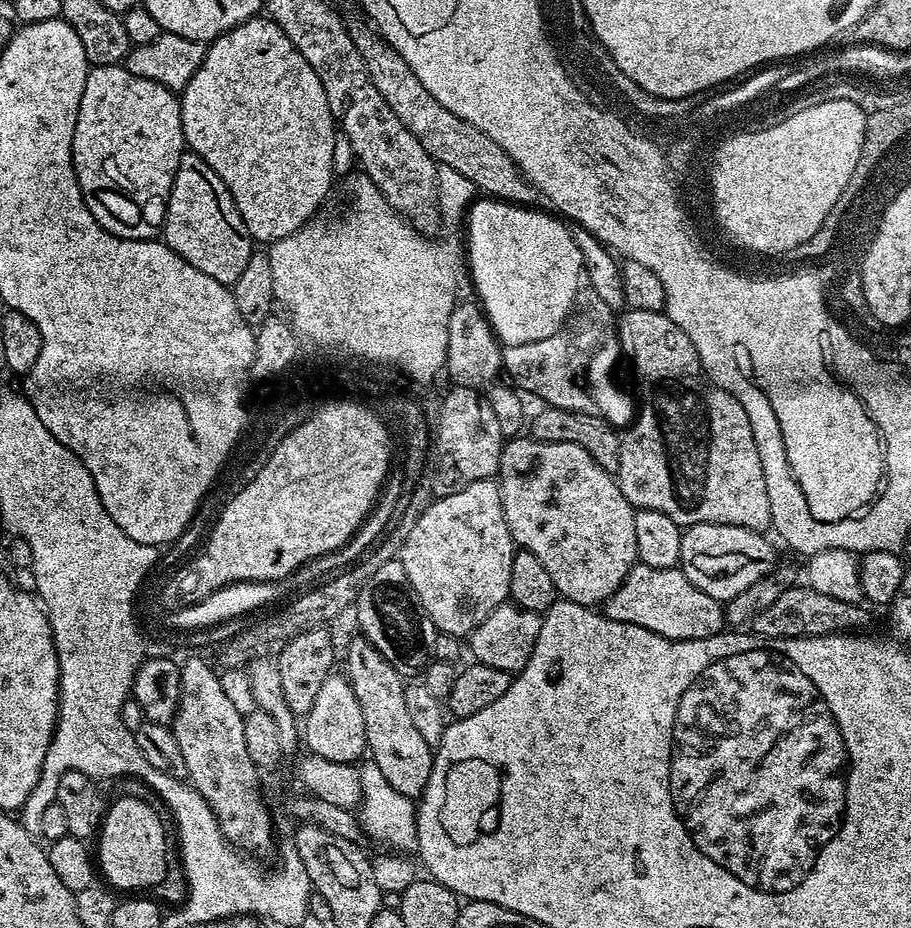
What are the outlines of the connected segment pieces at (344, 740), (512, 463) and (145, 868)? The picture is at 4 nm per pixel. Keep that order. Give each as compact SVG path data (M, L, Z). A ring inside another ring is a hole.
M330 674L318 690L318 698L302 720L302 740L307 751L330 762L356 764L360 755L368 752L366 722L362 722L362 706L354 694L351 682L343 675Z
M512 438L500 449L498 483L502 510L506 514L506 526L512 535L513 545L542 561L550 578L554 578L557 593L565 600L589 606L600 606L610 599L638 560L634 542L636 512L622 494L613 473L602 470L602 466L598 466L594 458L582 450L582 446Z
M122 797L113 799L102 816L98 833L98 868L104 871L103 879L113 889L148 888L155 889L166 874L166 854L170 844L164 835L166 829L159 821L158 814L146 802L138 798Z

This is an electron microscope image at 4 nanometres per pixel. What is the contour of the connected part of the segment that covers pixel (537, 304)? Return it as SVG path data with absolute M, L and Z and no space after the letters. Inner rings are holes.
M495 198L477 199L468 210L468 252L472 280L479 296L477 299L497 339L504 346L526 345L527 342L541 341L561 331L574 302L578 284L580 280L582 282L584 269L579 241L568 232L561 219L538 210ZM497 204L500 216L496 216L496 212L488 212L492 220L484 224L484 208L496 208Z

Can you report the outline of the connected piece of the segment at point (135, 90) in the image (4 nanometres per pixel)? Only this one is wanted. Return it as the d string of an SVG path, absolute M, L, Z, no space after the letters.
M119 64L89 67L86 90L82 90L82 102L78 106L74 126L72 161L82 198L90 214L94 214L107 232L123 240L150 240L161 235L172 176L178 170L178 162L185 151L177 93L158 82L150 82L150 78L130 74L130 70Z

